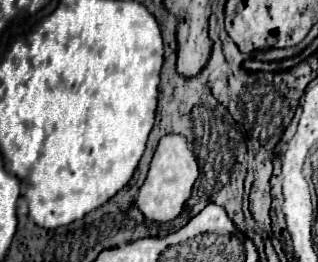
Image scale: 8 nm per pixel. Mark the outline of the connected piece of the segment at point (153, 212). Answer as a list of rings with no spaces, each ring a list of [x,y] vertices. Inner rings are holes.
[[[164,135],[152,157],[146,181],[138,191],[136,207],[150,221],[164,223],[164,221],[176,219],[184,211],[184,205],[192,195],[192,187],[194,187],[198,175],[200,175],[198,163],[196,163],[192,149],[186,143],[186,139],[182,135]]]

